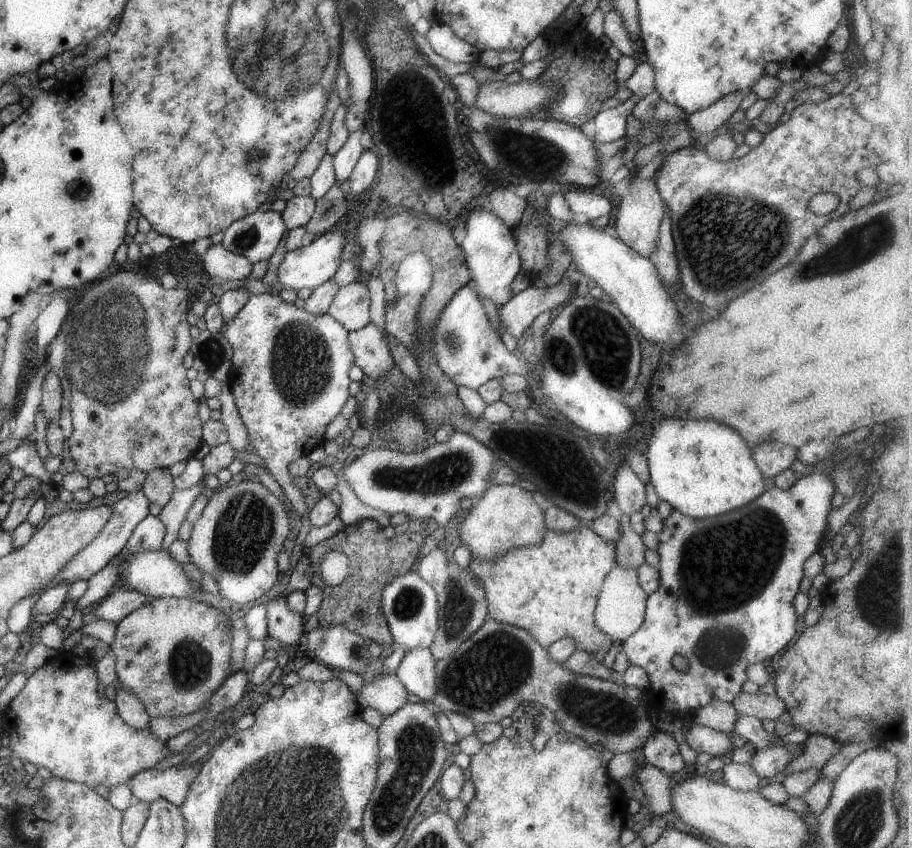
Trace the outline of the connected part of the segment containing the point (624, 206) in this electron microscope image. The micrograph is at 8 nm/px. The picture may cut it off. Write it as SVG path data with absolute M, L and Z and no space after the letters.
M632 177L630 178L627 190L627 194L620 198L616 212L616 236L638 255L648 258L656 247L659 236L658 228L664 215L665 206L653 180L641 181L637 177Z

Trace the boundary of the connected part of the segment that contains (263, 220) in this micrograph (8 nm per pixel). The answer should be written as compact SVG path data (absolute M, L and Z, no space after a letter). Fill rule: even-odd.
M257 210L227 226L220 243L225 250L245 257L253 264L268 260L286 231L278 212Z

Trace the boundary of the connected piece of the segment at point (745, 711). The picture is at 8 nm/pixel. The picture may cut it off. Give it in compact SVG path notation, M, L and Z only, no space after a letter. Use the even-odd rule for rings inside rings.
M765 689L757 693L739 691L733 700L733 708L738 715L755 717L760 721L775 721L786 710L786 704L769 689Z

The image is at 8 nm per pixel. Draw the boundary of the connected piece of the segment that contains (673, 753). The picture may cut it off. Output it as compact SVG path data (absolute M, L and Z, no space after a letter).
M654 730L654 733L642 746L642 753L647 764L668 776L672 772L679 772L686 763L683 762L677 751L677 740L670 731Z

